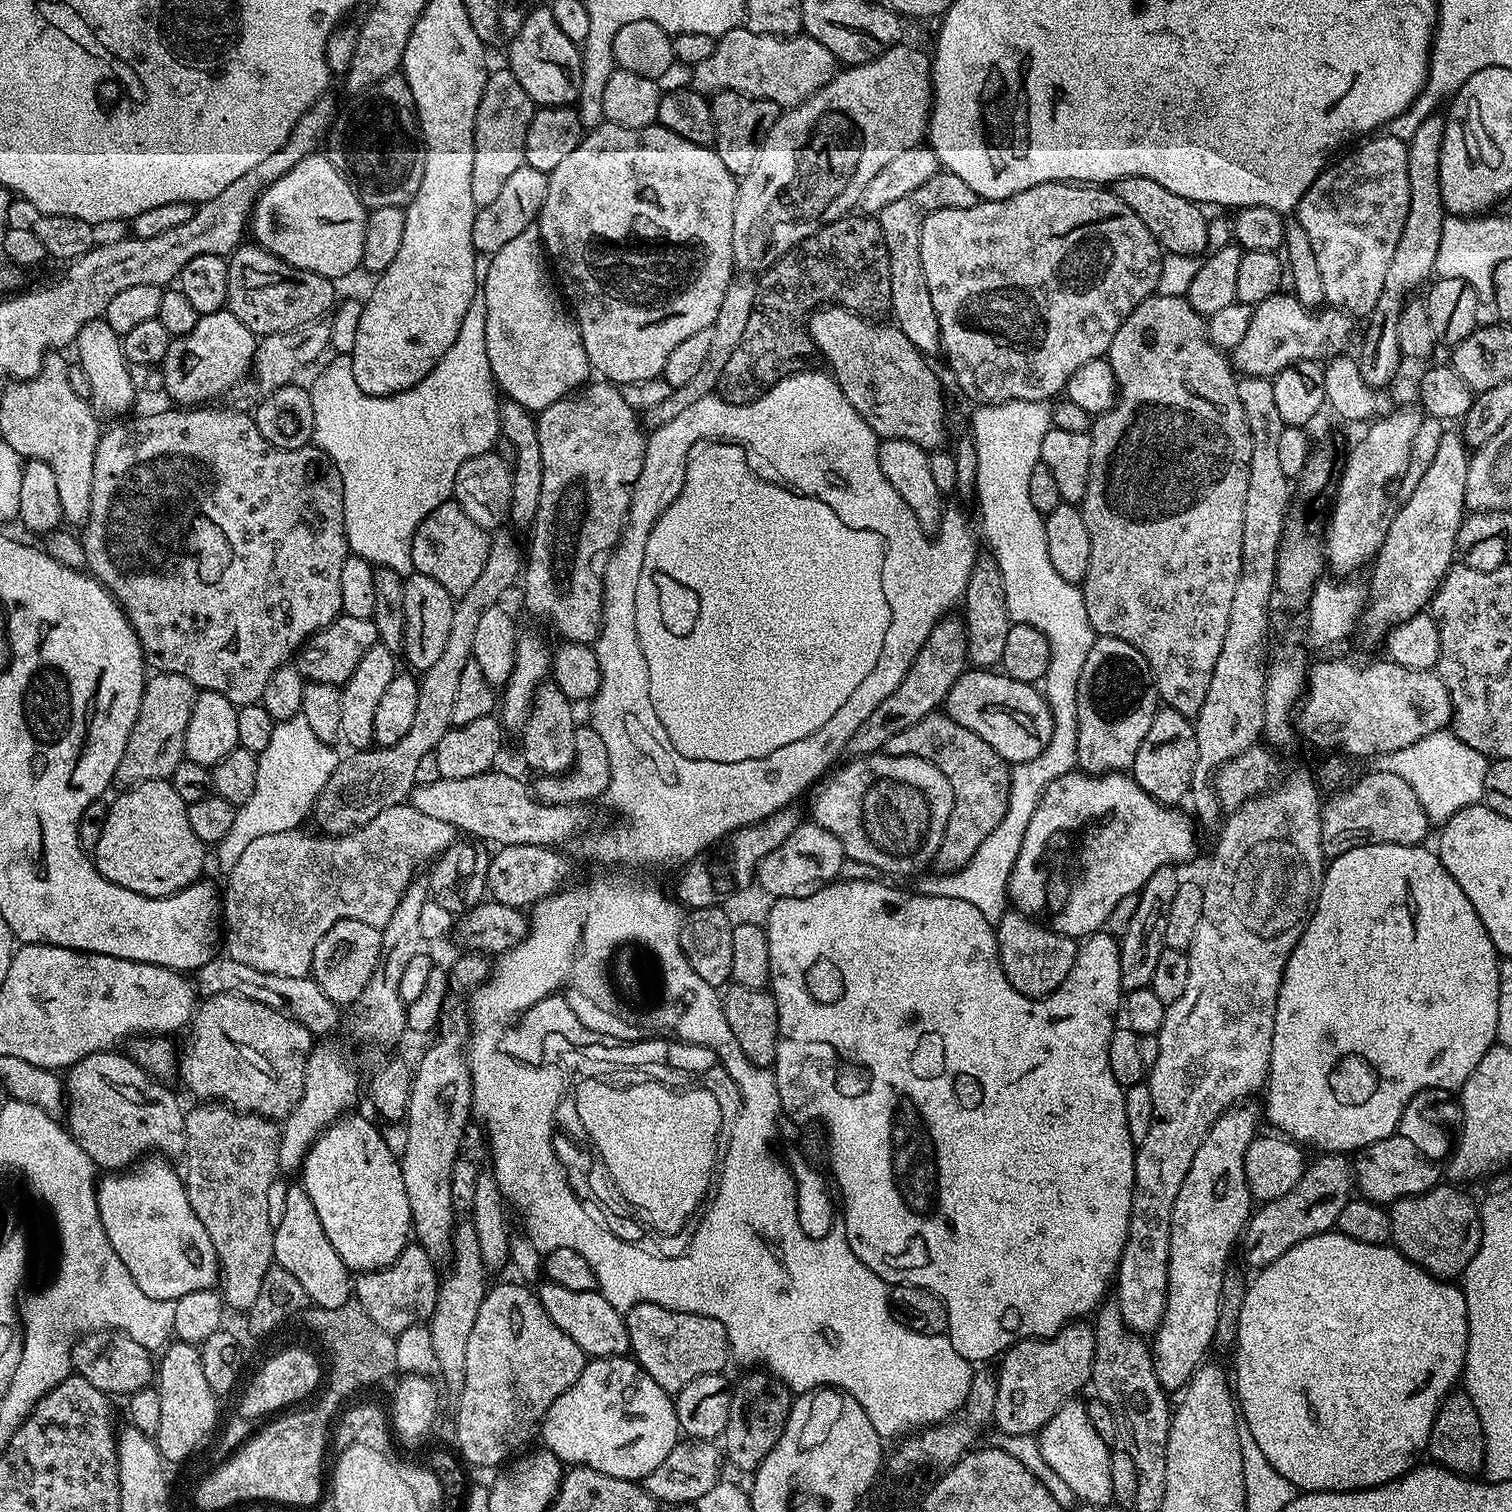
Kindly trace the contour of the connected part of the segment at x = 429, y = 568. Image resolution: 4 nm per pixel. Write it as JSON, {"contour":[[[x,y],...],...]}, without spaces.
{"contour":[[[455,499],[447,500],[438,510],[430,510],[426,518],[414,530],[412,539],[412,567],[415,571],[426,574],[426,578],[434,578],[442,590],[449,592],[454,598],[466,594],[478,574],[482,574],[482,566],[486,566],[488,551],[492,545],[489,529],[478,526],[458,506]]]}

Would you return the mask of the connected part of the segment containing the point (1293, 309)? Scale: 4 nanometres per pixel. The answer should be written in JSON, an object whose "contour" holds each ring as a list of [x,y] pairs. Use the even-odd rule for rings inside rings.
{"contour":[[[1275,292],[1252,309],[1250,326],[1242,342],[1231,349],[1230,363],[1237,373],[1245,376],[1273,377],[1283,368],[1299,360],[1323,361],[1325,358],[1339,357],[1348,339],[1352,336],[1353,317],[1331,306],[1316,311],[1304,308],[1293,294]]]}

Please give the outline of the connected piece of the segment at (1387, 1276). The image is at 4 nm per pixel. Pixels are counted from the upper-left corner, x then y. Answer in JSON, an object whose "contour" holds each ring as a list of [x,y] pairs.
{"contour":[[[1335,1230],[1323,1232],[1314,1238],[1306,1238],[1306,1242],[1298,1242],[1298,1246],[1286,1250],[1286,1254],[1282,1254],[1282,1258],[1270,1262],[1265,1268],[1259,1269],[1253,1276],[1256,1277],[1254,1277],[1253,1280],[1251,1277],[1250,1283],[1248,1284],[1248,1293],[1242,1302],[1240,1321],[1238,1322],[1238,1334],[1236,1335],[1236,1347],[1234,1349],[1234,1357],[1236,1356],[1234,1396],[1238,1401],[1239,1415],[1246,1422],[1246,1426],[1250,1428],[1250,1432],[1254,1436],[1255,1441],[1258,1442],[1259,1449],[1261,1449],[1262,1454],[1266,1456],[1266,1461],[1274,1466],[1274,1470],[1276,1470],[1278,1474],[1282,1474],[1283,1478],[1292,1482],[1301,1493],[1361,1492],[1364,1488],[1377,1488],[1379,1484],[1388,1484],[1390,1481],[1396,1480],[1400,1476],[1407,1474],[1407,1472],[1412,1471],[1414,1467],[1412,1455],[1414,1455],[1415,1452],[1423,1453],[1425,1449],[1427,1449],[1430,1430],[1434,1426],[1434,1418],[1438,1414],[1440,1404],[1448,1396],[1449,1392],[1453,1391],[1453,1389],[1461,1383],[1464,1375],[1466,1346],[1468,1345],[1468,1315],[1466,1314],[1466,1298],[1464,1297],[1463,1287],[1446,1280],[1440,1280],[1437,1276],[1431,1276],[1425,1268],[1419,1268],[1413,1260],[1407,1260],[1394,1246],[1389,1246],[1388,1244],[1354,1242],[1354,1238],[1346,1238],[1342,1233]]]}

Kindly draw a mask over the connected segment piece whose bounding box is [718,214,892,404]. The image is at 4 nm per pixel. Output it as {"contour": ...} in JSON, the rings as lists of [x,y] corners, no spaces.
{"contour":[[[849,214],[841,216],[832,224],[824,224],[814,234],[796,244],[783,258],[767,268],[759,277],[756,297],[750,310],[750,322],[738,350],[730,354],[726,370],[718,385],[720,399],[728,404],[751,404],[758,396],[764,395],[779,380],[803,372],[814,357],[812,339],[806,327],[808,317],[821,306],[835,306],[856,312],[859,316],[880,318],[892,306],[890,298],[890,258],[886,254],[886,242],[882,238],[882,226],[872,214]]]}

